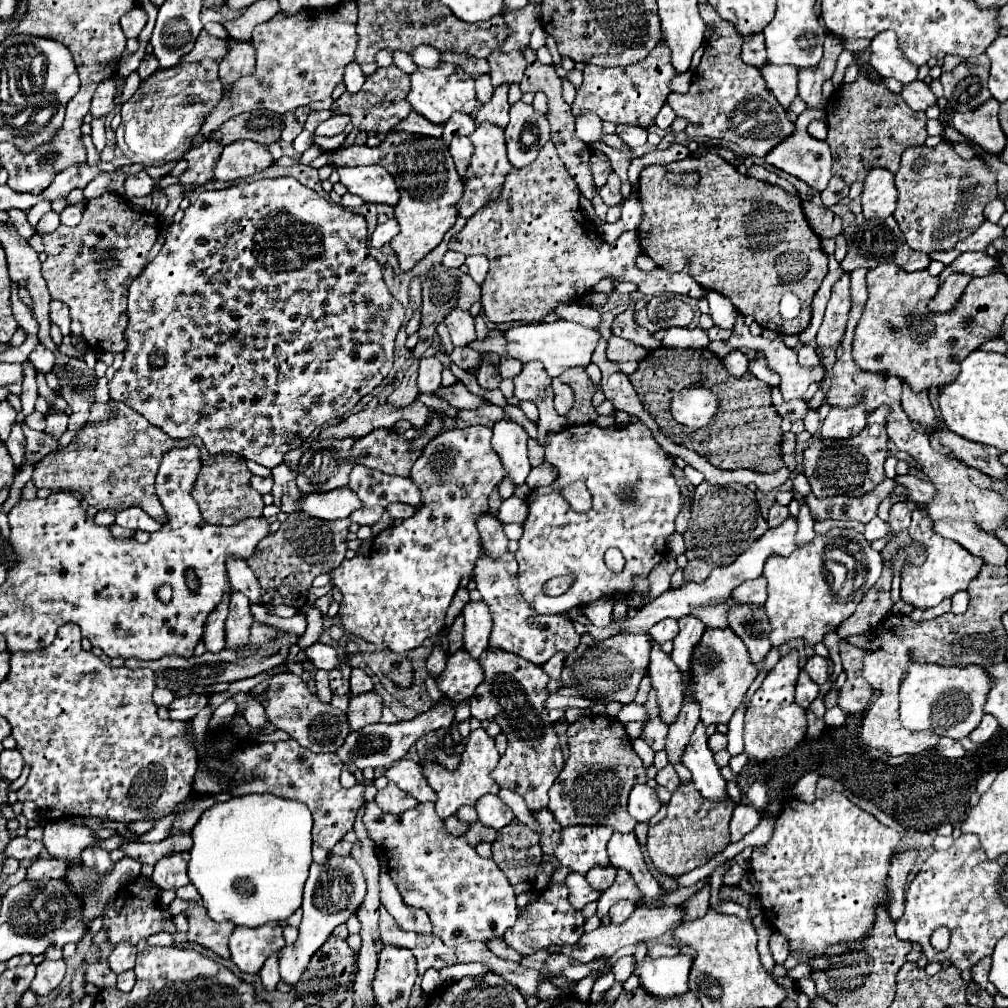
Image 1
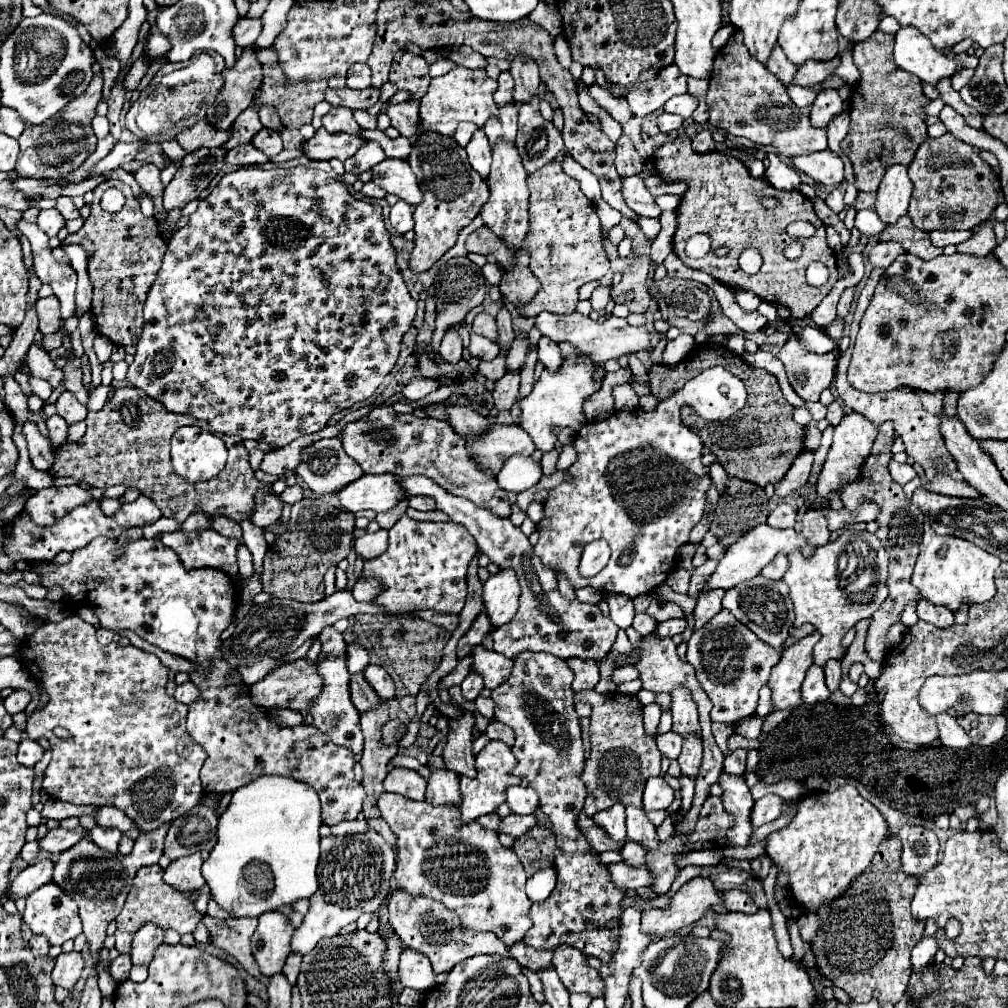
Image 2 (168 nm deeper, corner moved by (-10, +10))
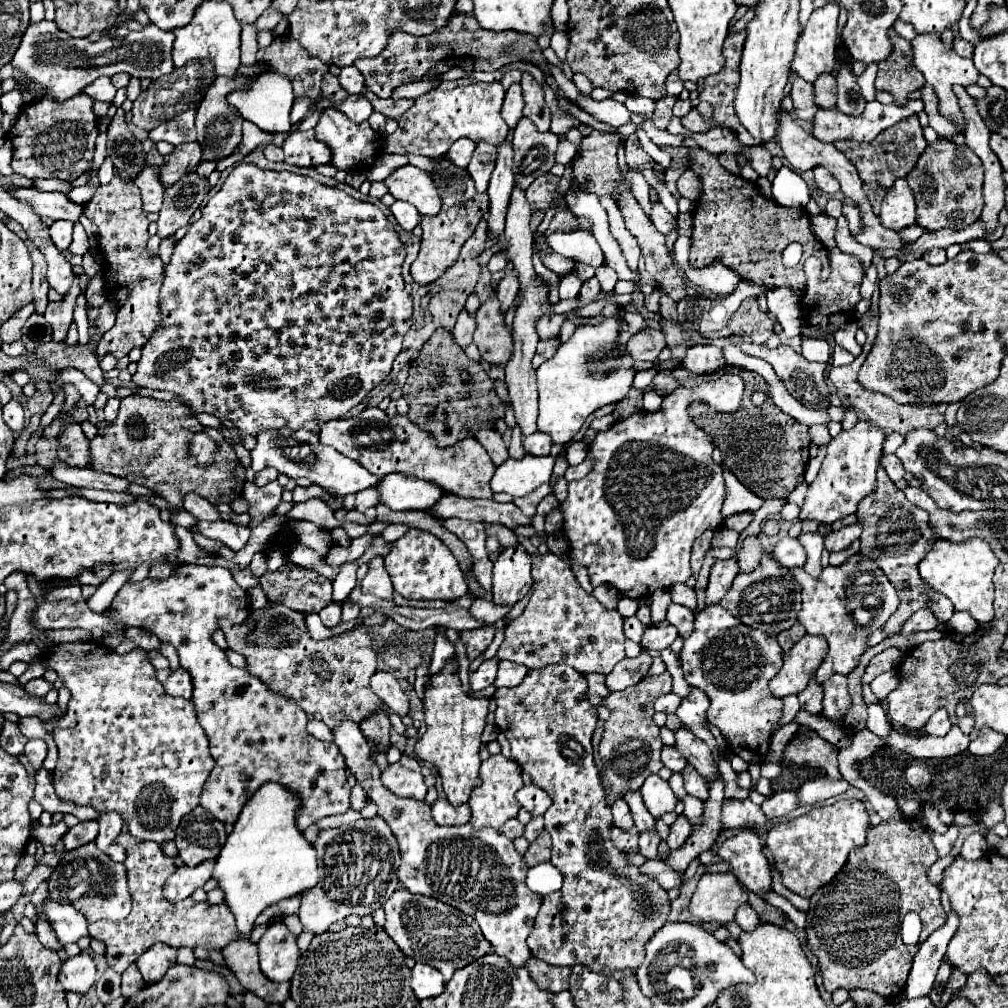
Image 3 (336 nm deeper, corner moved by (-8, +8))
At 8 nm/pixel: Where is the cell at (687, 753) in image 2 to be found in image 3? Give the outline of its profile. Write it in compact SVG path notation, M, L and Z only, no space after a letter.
M686 766L682 770L682 778L684 778L684 788L686 788L688 794L692 794L692 796L696 796L700 800L708 798L708 784L706 784L706 780L702 780L702 776L698 776L696 768Z

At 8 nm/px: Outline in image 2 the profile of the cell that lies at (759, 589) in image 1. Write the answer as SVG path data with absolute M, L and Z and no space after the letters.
M780 552L780 554L776 554L776 558L762 570L762 576L776 580L776 578L782 578L786 570L788 570L788 556L786 556L784 552Z

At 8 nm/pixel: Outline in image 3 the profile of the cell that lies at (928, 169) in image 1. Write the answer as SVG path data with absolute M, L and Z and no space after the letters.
M938 138L926 146L906 180L916 198L916 224L926 230L962 230L974 224L982 212L982 162L968 146Z

